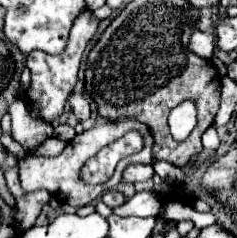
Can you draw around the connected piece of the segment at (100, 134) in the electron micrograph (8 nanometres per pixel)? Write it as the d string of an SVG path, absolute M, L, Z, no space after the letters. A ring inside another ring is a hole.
M136 119L106 121L106 123L102 123L102 125L94 125L92 129L84 131L82 135L76 135L76 137L66 145L66 149L64 149L58 157L26 155L24 159L20 159L20 185L22 185L24 193L32 193L32 191L38 191L38 189L46 189L46 191L50 191L56 199L60 199L62 203L68 203L68 205L72 205L72 207L84 207L84 205L88 205L90 201L94 201L96 197L100 197L104 191L108 191L108 189L112 189L114 185L118 185L120 175L122 175L126 165L130 165L130 163L144 163L144 165L150 165L150 163L154 161L154 157L152 157L152 145L154 145L152 133L150 133L150 129L148 129L144 123L140 123L140 121L136 121ZM130 129L136 129L136 131L142 133L142 137L144 137L144 149L142 149L142 153L138 153L136 159L125 159L125 162L121 162L121 164L118 165L118 169L116 169L116 173L114 173L114 177L112 177L108 183L102 183L102 185L86 185L86 183L80 179L80 171L82 171L82 167L86 165L86 161L88 161L90 157L94 157L102 147L106 147L106 145L112 143L114 139L122 137L122 135L124 135L126 131L130 131Z

